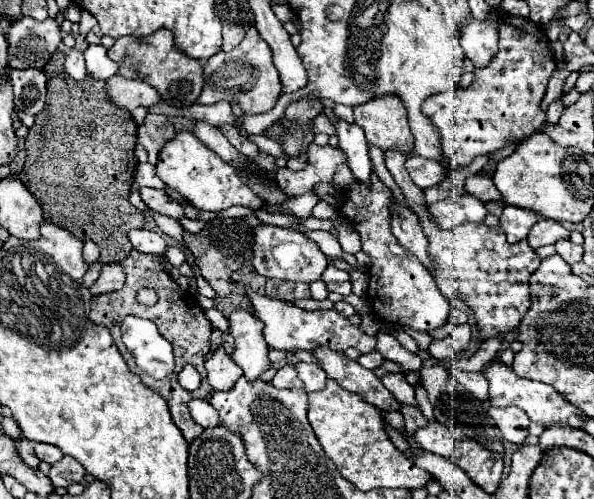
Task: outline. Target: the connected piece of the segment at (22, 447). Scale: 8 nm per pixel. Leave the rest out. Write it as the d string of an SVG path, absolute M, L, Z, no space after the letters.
M20 439L18 443L16 443L16 449L18 449L18 455L24 459L24 463L28 465L28 467L32 467L32 469L36 469L38 467L38 459L34 457L34 451L32 451L32 447L30 447L30 443L28 443L28 439Z

